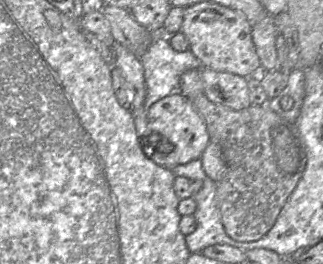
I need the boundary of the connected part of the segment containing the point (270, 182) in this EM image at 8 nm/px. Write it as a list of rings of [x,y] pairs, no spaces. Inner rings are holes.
[[[204,93],[189,100],[203,117],[210,141],[220,146],[226,163],[223,178],[216,182],[217,205],[225,231],[239,242],[257,241],[274,226],[281,209],[303,176],[307,156],[299,131],[295,123],[283,119],[267,105],[251,105],[242,110],[232,110],[210,101]]]

